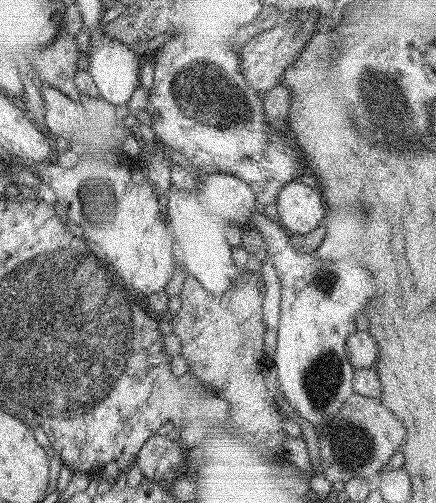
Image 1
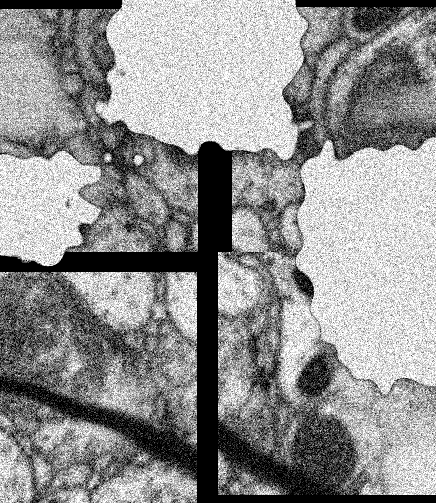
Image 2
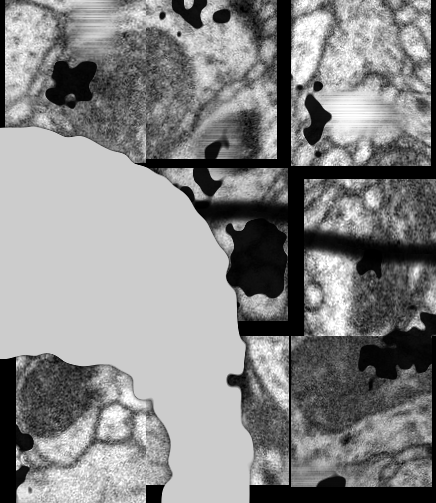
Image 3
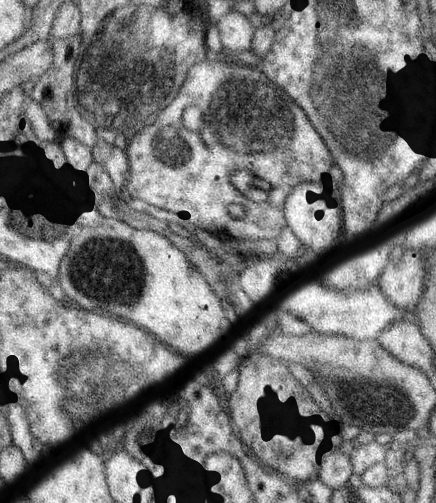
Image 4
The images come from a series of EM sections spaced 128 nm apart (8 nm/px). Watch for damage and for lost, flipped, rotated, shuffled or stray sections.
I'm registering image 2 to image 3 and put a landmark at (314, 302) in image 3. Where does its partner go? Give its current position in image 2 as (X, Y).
(287, 191)

